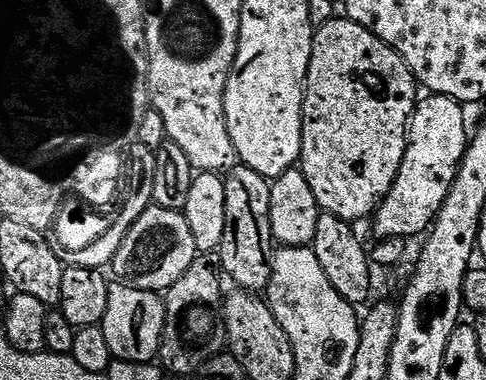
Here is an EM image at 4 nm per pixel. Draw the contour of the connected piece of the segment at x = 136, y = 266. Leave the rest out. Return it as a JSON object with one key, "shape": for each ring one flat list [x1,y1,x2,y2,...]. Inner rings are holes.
{"shape":[[152,204,127,231,119,251,113,256,111,272,122,285,133,285,136,289,149,289,160,294,179,283,198,257,195,238,191,235,191,227,187,227,184,212]]}

